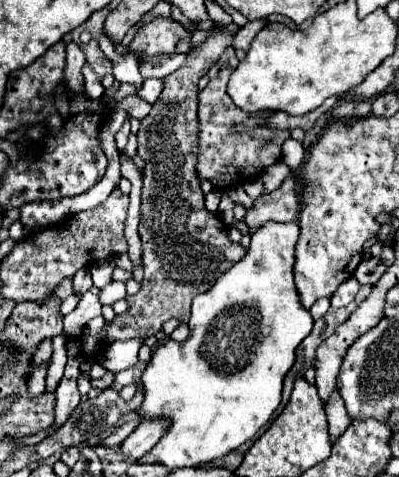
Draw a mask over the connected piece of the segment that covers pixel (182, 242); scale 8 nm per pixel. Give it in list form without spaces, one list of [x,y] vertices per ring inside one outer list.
[[[218,24],[208,34],[210,36],[202,44],[194,46],[186,54],[186,62],[162,80],[164,88],[160,98],[152,104],[148,118],[142,120],[142,126],[136,134],[138,156],[142,156],[146,162],[142,172],[142,218],[138,226],[142,240],[144,282],[138,294],[126,296],[130,304],[128,312],[116,316],[112,324],[104,326],[102,346],[108,346],[112,340],[130,340],[136,336],[158,334],[162,324],[170,318],[178,318],[182,324],[186,324],[190,318],[192,298],[210,290],[214,282],[248,252],[228,238],[228,228],[220,216],[206,210],[200,180],[196,176],[196,82],[208,74],[216,58],[220,58],[220,54],[232,46],[234,38],[232,32],[218,30]]]

